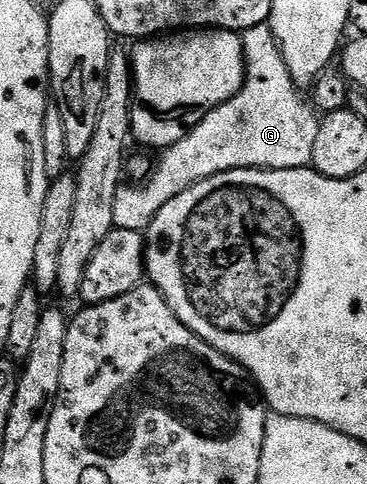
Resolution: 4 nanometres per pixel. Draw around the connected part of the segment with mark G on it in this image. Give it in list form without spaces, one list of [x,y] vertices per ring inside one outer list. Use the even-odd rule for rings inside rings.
[[[261,23],[241,32],[241,37],[246,58],[246,80],[243,81],[242,88],[227,103],[208,112],[184,138],[176,141],[176,145],[165,148],[161,152],[162,160],[153,164],[149,179],[141,185],[130,185],[134,187],[123,185],[116,189],[116,201],[112,208],[115,227],[145,232],[156,217],[156,213],[160,213],[160,209],[164,209],[168,201],[180,197],[180,193],[184,193],[192,185],[225,171],[236,169],[283,171],[310,167],[313,164],[312,149],[316,146],[320,119],[315,108],[307,100],[307,104],[302,100],[303,92],[295,85],[292,73],[288,73],[288,65],[284,63],[282,50],[274,39],[272,29],[266,23]]]

